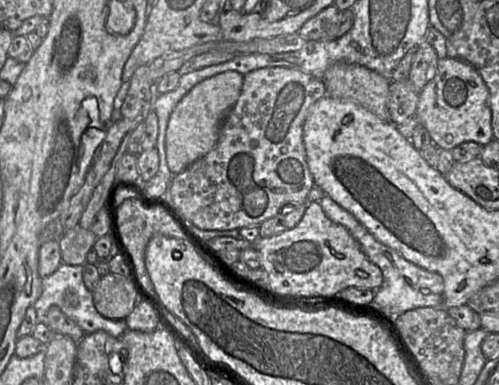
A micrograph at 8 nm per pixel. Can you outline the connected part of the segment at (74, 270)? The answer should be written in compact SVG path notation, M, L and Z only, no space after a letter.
M61 263L51 275L42 278L42 293L32 305L36 311L37 322L46 324L46 314L51 306L57 306L72 321L77 323L85 332L90 334L103 330L120 338L128 329L125 319L108 319L102 316L94 306L93 295L83 282L82 265L67 265Z

